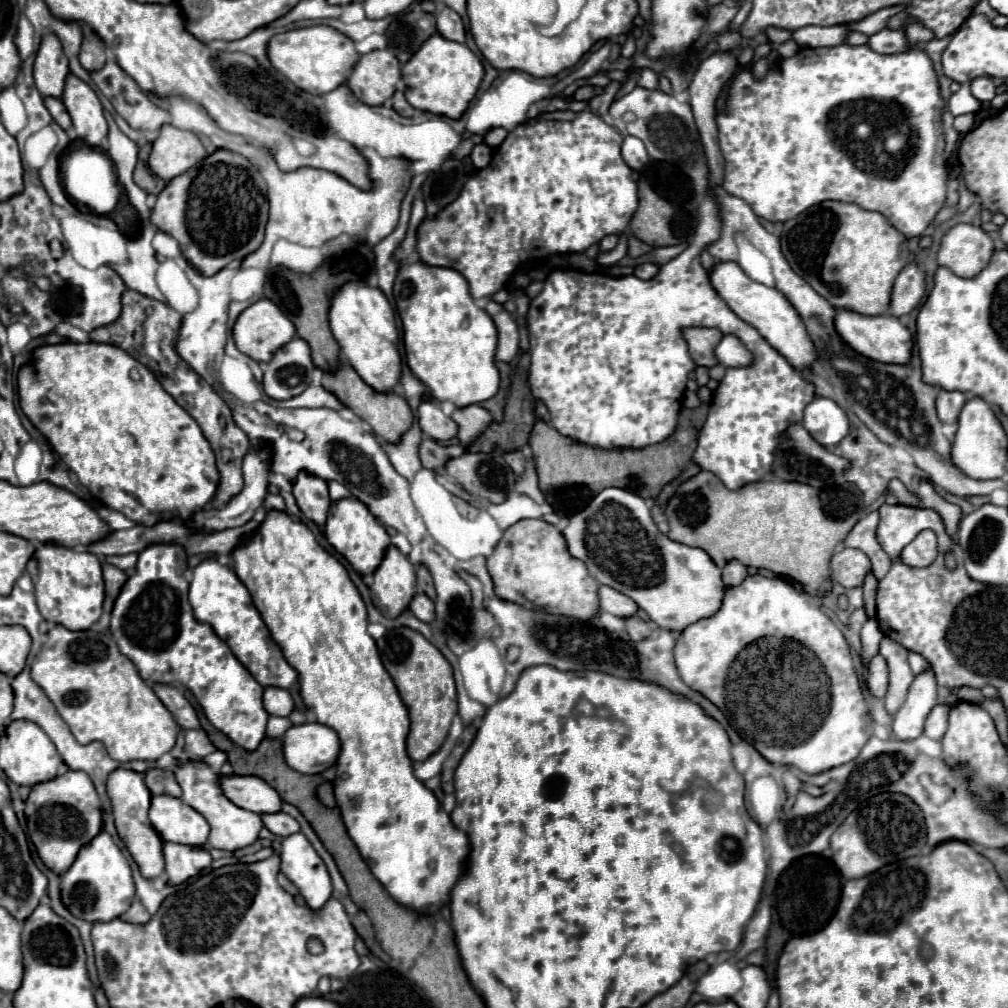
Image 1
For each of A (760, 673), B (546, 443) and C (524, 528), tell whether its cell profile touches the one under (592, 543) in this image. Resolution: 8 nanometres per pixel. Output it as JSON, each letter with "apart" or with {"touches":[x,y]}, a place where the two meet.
{"A":{"touches":[707,617]},"B":{"touches":[595,496]},"C":{"touches":[576,557]}}

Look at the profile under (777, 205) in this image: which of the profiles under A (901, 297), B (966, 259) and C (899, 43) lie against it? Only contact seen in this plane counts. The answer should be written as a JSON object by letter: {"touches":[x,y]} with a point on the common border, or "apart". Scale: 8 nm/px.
{"A":"apart","B":"apart","C":{"touches":[885,53]}}

